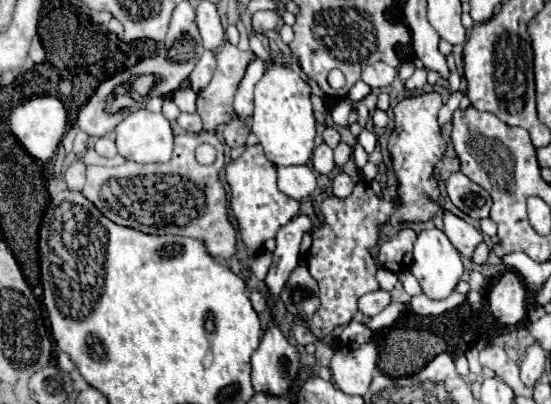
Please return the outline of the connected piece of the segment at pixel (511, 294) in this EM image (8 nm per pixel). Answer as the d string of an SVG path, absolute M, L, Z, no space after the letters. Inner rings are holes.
M511 271L504 273L487 293L490 311L494 309L496 313L500 313L494 317L504 325L516 325L526 316L525 298L524 285Z

